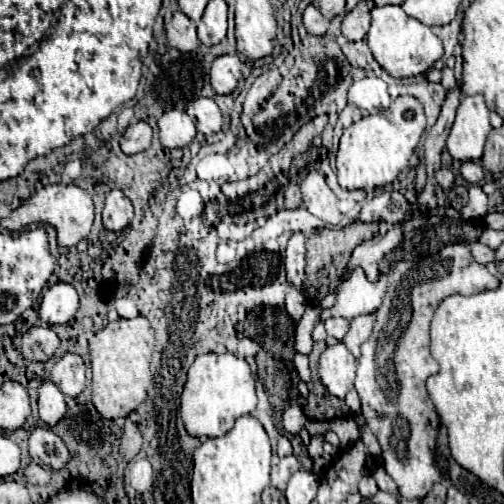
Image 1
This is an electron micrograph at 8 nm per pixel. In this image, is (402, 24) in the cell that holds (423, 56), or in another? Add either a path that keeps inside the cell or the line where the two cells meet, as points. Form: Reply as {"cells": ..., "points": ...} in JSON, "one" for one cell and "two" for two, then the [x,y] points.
{"cells":"one","points":[[407,34]]}

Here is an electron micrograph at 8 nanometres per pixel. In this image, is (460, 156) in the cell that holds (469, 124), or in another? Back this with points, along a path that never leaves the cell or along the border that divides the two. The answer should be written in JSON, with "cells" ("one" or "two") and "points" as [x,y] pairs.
{"cells":"one","points":[[471,140]]}

